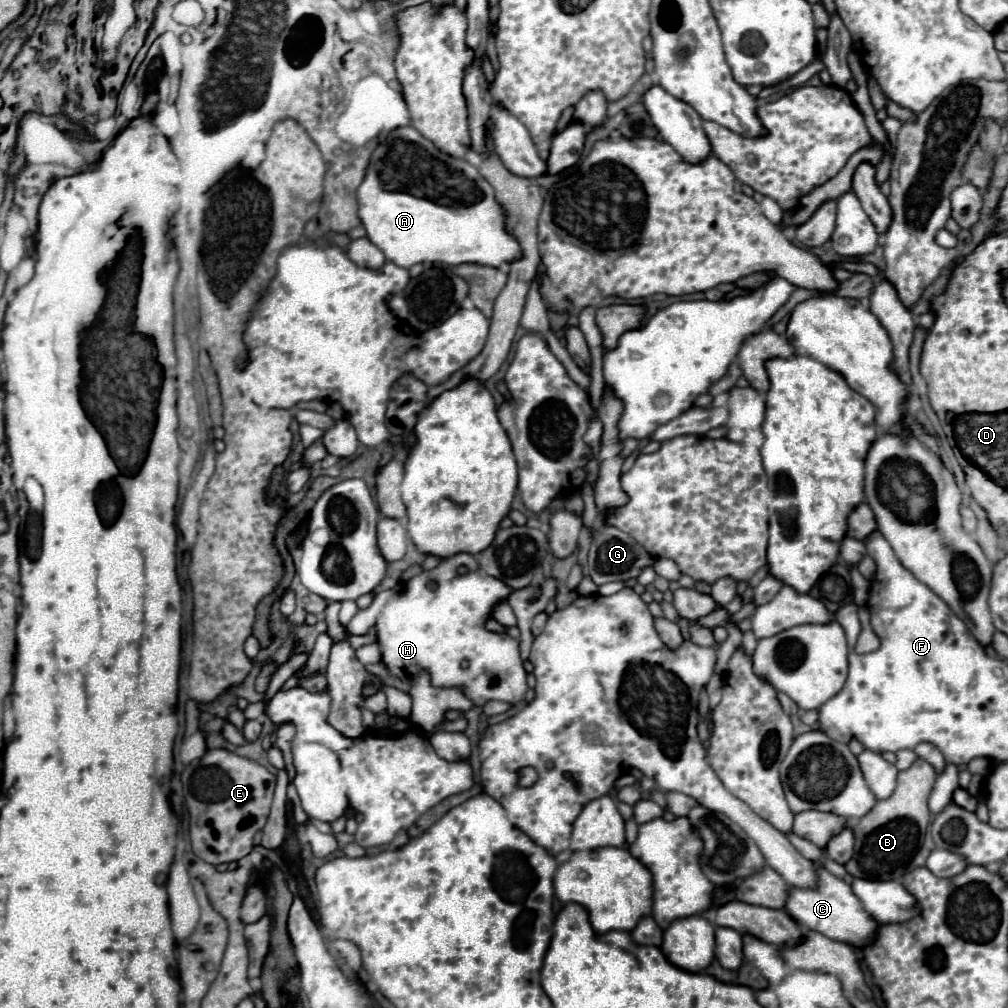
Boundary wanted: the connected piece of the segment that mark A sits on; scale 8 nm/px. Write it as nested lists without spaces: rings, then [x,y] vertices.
[[[402,126],[398,130],[392,130],[384,142],[380,142],[372,156],[370,156],[370,164],[368,164],[368,170],[366,170],[366,176],[362,180],[362,184],[358,186],[356,190],[356,200],[358,200],[358,218],[362,222],[362,226],[366,228],[366,236],[368,240],[378,246],[384,256],[394,262],[396,266],[402,266],[402,268],[410,268],[418,262],[442,262],[442,264],[448,264],[448,266],[456,266],[456,264],[464,264],[464,262],[474,262],[474,264],[484,264],[484,266],[500,266],[502,262],[512,262],[514,258],[520,258],[520,246],[518,242],[514,242],[514,238],[510,238],[510,234],[506,234],[506,224],[504,224],[504,208],[498,206],[496,198],[494,198],[494,190],[492,186],[480,176],[480,172],[468,164],[464,158],[456,158],[456,156],[450,156],[442,150],[438,150],[434,146],[434,142],[430,142],[428,138],[424,138],[418,130],[414,130],[414,126]]]

